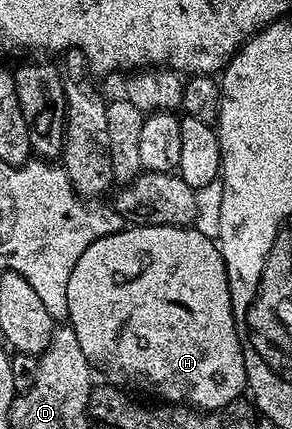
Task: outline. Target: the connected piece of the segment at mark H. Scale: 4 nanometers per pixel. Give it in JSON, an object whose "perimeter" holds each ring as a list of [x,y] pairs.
{"perimeter":[[[128,226],[122,232],[98,238],[98,242],[86,246],[86,254],[78,258],[78,266],[74,266],[74,271],[70,274],[70,282],[66,282],[66,306],[68,307],[67,323],[74,330],[74,334],[78,334],[78,346],[82,346],[82,354],[86,354],[88,363],[93,369],[100,371],[101,368],[102,371],[108,372],[109,381],[119,382],[121,385],[129,384],[140,392],[149,392],[150,395],[157,396],[157,398],[152,398],[160,402],[206,412],[214,412],[235,405],[243,397],[240,396],[243,392],[245,395],[248,388],[246,362],[234,322],[234,310],[224,259],[217,241],[211,236],[202,234],[194,226],[146,226],[145,228]]]}

